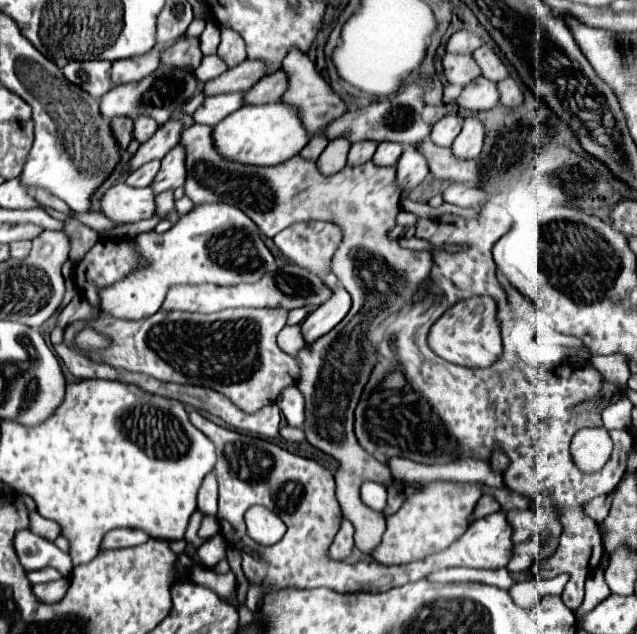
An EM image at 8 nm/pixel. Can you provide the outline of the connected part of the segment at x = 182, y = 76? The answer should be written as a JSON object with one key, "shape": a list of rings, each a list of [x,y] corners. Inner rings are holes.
{"shape":[[[161,65],[159,71],[151,73],[147,79],[137,83],[127,83],[119,87],[111,87],[101,99],[101,115],[103,117],[131,117],[131,115],[149,115],[159,125],[163,125],[169,115],[181,111],[185,103],[193,97],[199,81],[191,67],[167,67]]]}

